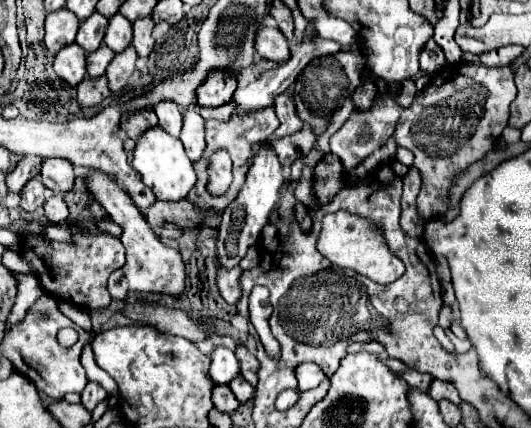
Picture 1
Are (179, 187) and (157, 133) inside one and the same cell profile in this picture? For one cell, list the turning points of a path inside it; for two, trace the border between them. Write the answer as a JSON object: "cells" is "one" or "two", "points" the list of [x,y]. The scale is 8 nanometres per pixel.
{"cells":"one","points":[[161,160]]}

